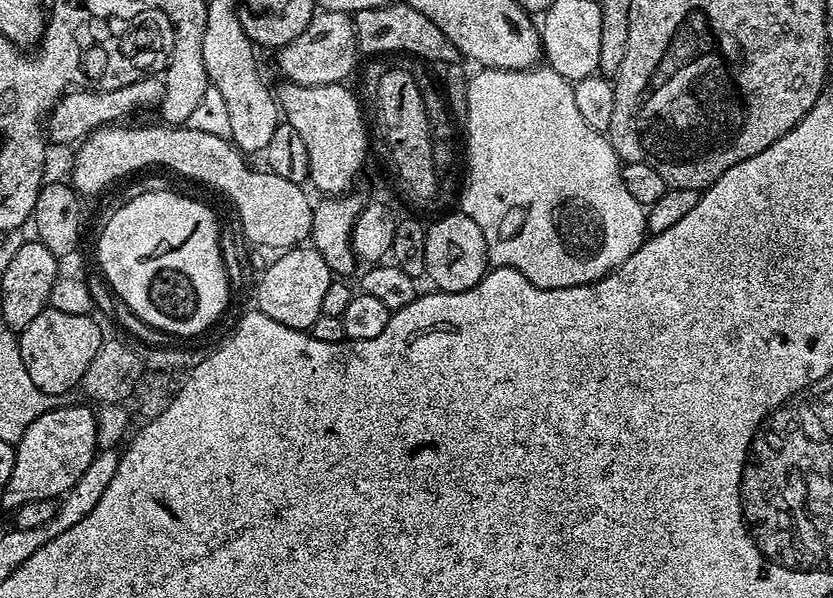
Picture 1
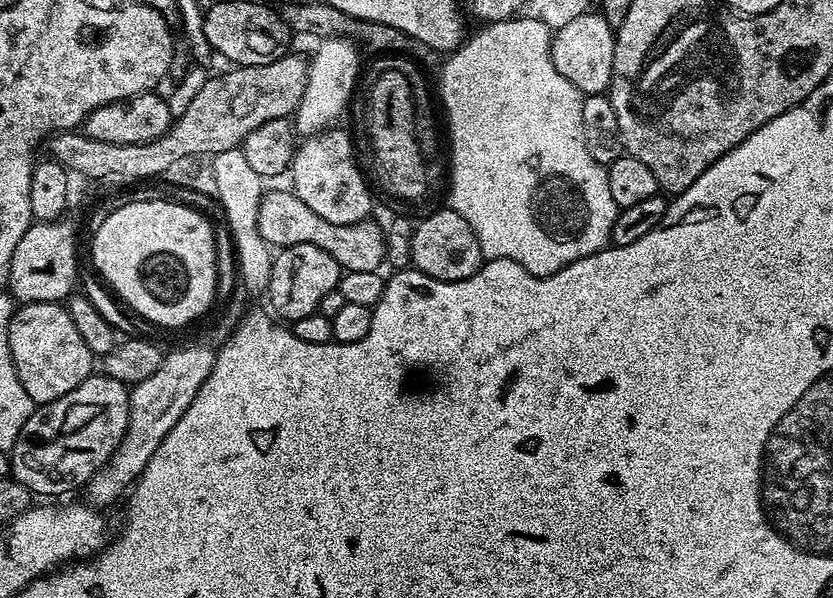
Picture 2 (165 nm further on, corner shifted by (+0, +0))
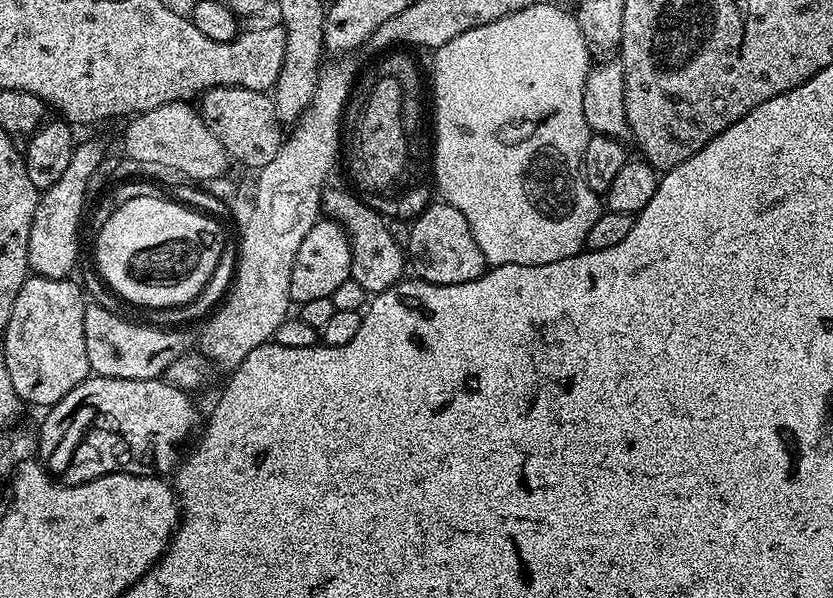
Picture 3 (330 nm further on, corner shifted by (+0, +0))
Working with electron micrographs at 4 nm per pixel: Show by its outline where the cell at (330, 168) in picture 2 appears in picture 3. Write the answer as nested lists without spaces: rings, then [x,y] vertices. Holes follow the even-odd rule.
[[[329,187],[322,196],[322,212],[325,217],[341,224],[352,241],[351,280],[358,282],[362,290],[375,294],[398,283],[406,272],[406,252],[390,238],[388,220],[365,202],[359,195]]]

